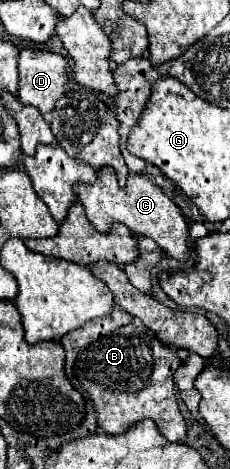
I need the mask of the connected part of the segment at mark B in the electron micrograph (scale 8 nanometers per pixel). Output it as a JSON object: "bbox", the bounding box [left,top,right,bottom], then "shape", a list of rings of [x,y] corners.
{"bbox":[75,322,185,442],"shape":[[[141,322],[127,324],[87,346],[75,364],[75,376],[97,408],[99,428],[107,434],[125,434],[145,418],[157,422],[169,442],[183,442],[185,418],[179,412],[173,374],[181,366],[175,350],[161,344]]]}

